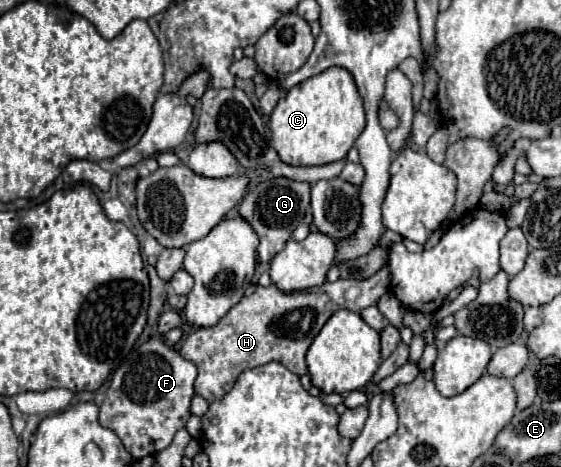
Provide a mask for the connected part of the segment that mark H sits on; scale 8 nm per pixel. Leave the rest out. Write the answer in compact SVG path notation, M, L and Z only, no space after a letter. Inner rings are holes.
M389 265L381 267L373 277L363 279L359 283L351 283L351 279L337 279L335 283L325 281L321 287L283 293L275 285L261 287L257 285L249 297L243 297L217 325L213 327L197 327L189 333L181 347L181 355L193 361L199 369L195 379L195 393L205 397L207 401L221 399L235 383L241 371L265 365L269 361L277 361L285 365L295 375L307 373L307 349L313 339L319 335L321 327L327 319L339 309L351 309L361 313L363 309L375 305L381 295L389 293L391 271ZM349 287L357 287L361 291L355 303L347 303L343 293Z

